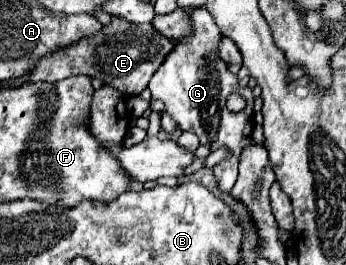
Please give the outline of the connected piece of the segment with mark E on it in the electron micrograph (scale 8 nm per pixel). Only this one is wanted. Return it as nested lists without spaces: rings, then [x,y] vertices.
[[[113,17],[111,25],[105,25],[95,37],[89,37],[89,41],[81,39],[63,53],[45,55],[33,69],[31,83],[59,81],[71,75],[89,75],[93,79],[103,81],[105,85],[115,87],[123,95],[139,95],[147,87],[153,71],[157,71],[157,67],[163,63],[171,47],[173,41],[161,37],[161,33],[153,29],[153,25],[147,23],[137,25],[137,23],[127,23],[121,17]]]

